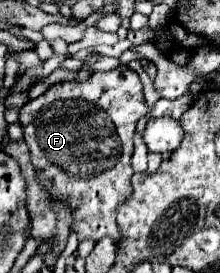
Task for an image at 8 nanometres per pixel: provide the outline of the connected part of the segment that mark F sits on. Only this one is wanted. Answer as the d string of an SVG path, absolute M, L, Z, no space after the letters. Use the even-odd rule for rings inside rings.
M126 65L106 73L92 73L84 81L52 85L20 109L20 125L24 127L24 139L32 153L32 165L38 167L40 179L54 197L68 201L70 207L74 205L78 241L112 237L116 247L120 247L116 207L132 195L132 133L136 121L148 111L142 83Z

